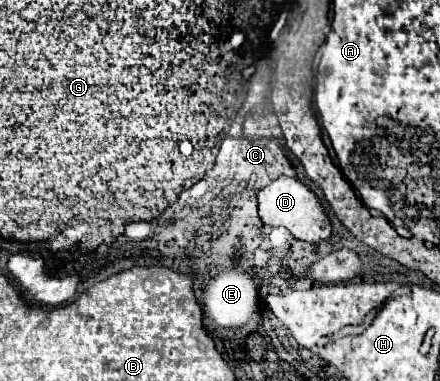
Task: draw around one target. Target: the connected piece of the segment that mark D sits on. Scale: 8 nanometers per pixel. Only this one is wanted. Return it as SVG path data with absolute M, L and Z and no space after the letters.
M277 177L267 187L259 189L259 217L263 223L269 225L281 225L285 227L295 239L317 243L321 239L327 239L331 235L331 223L327 213L323 211L319 199L313 195L309 187L305 187L299 179L293 177Z

